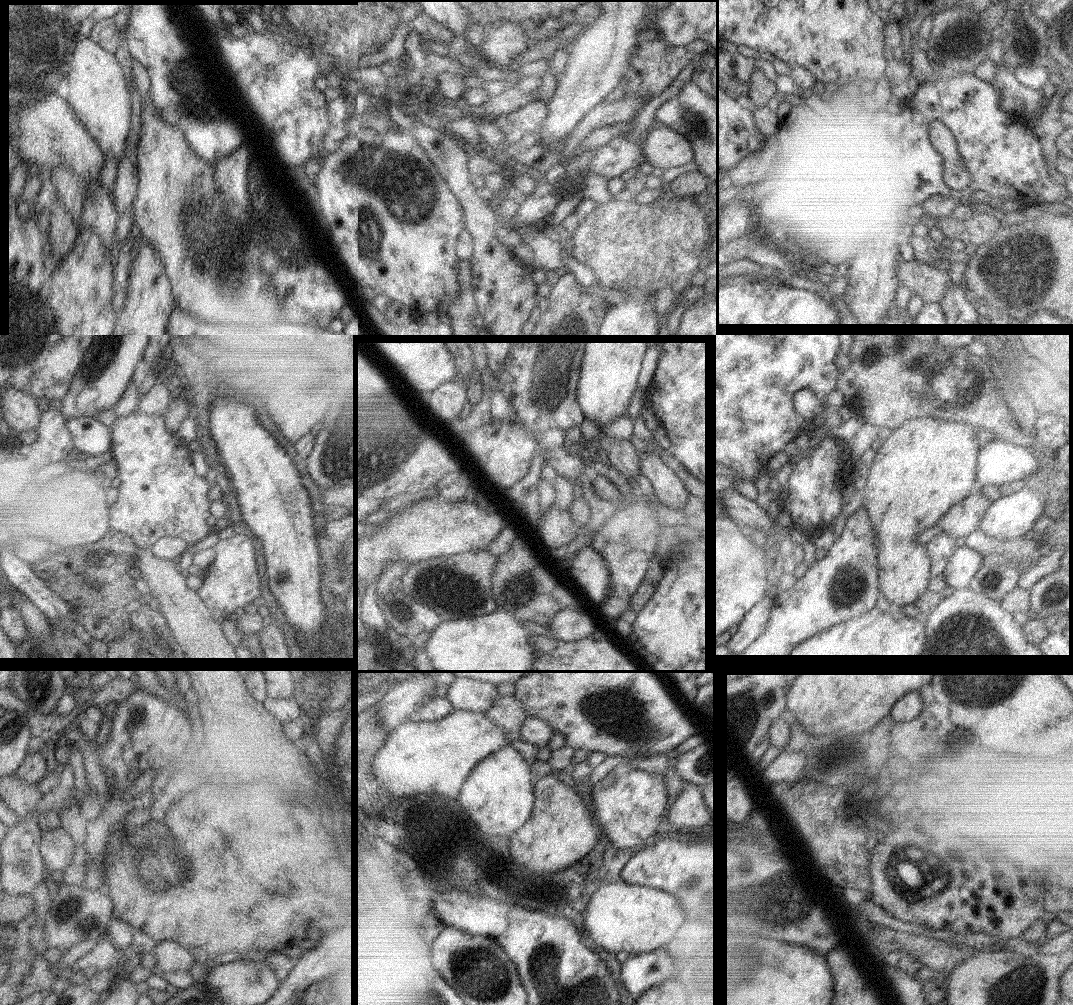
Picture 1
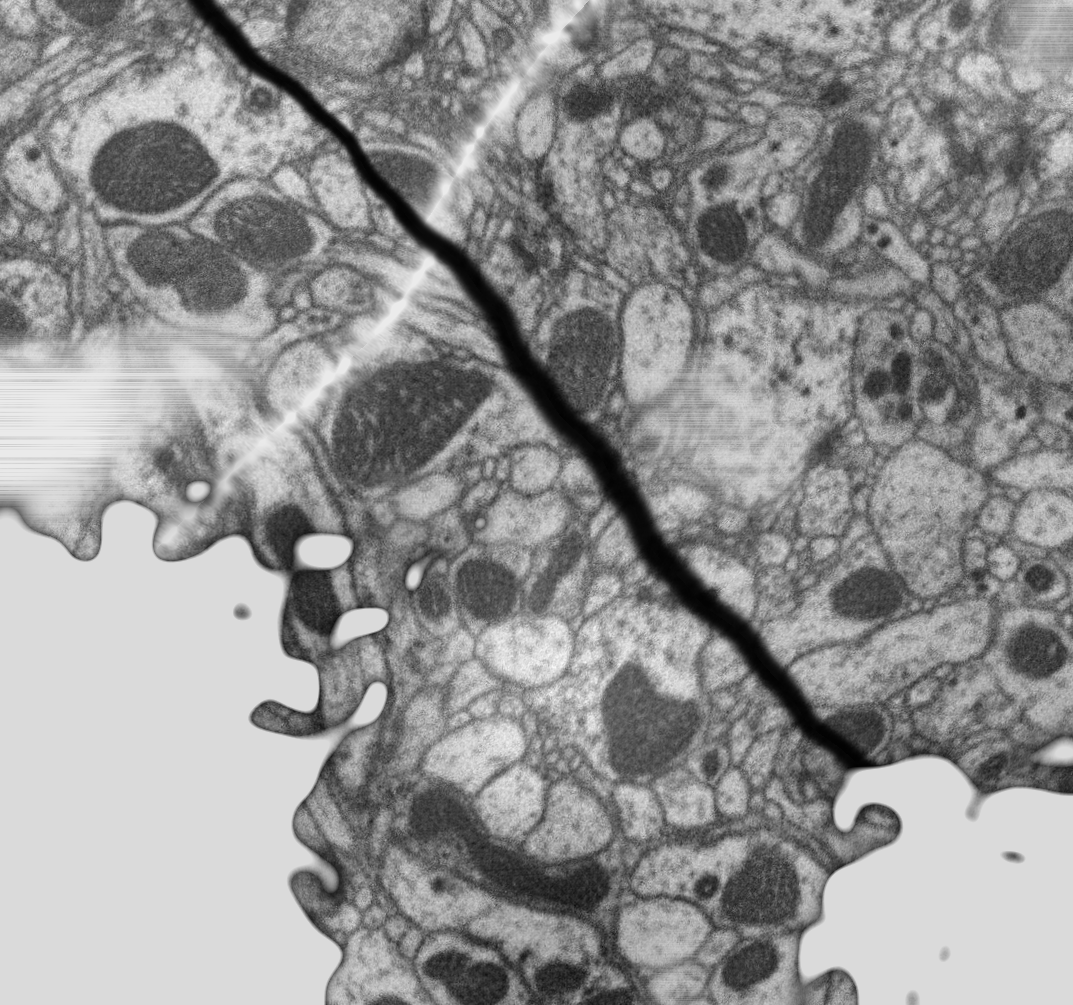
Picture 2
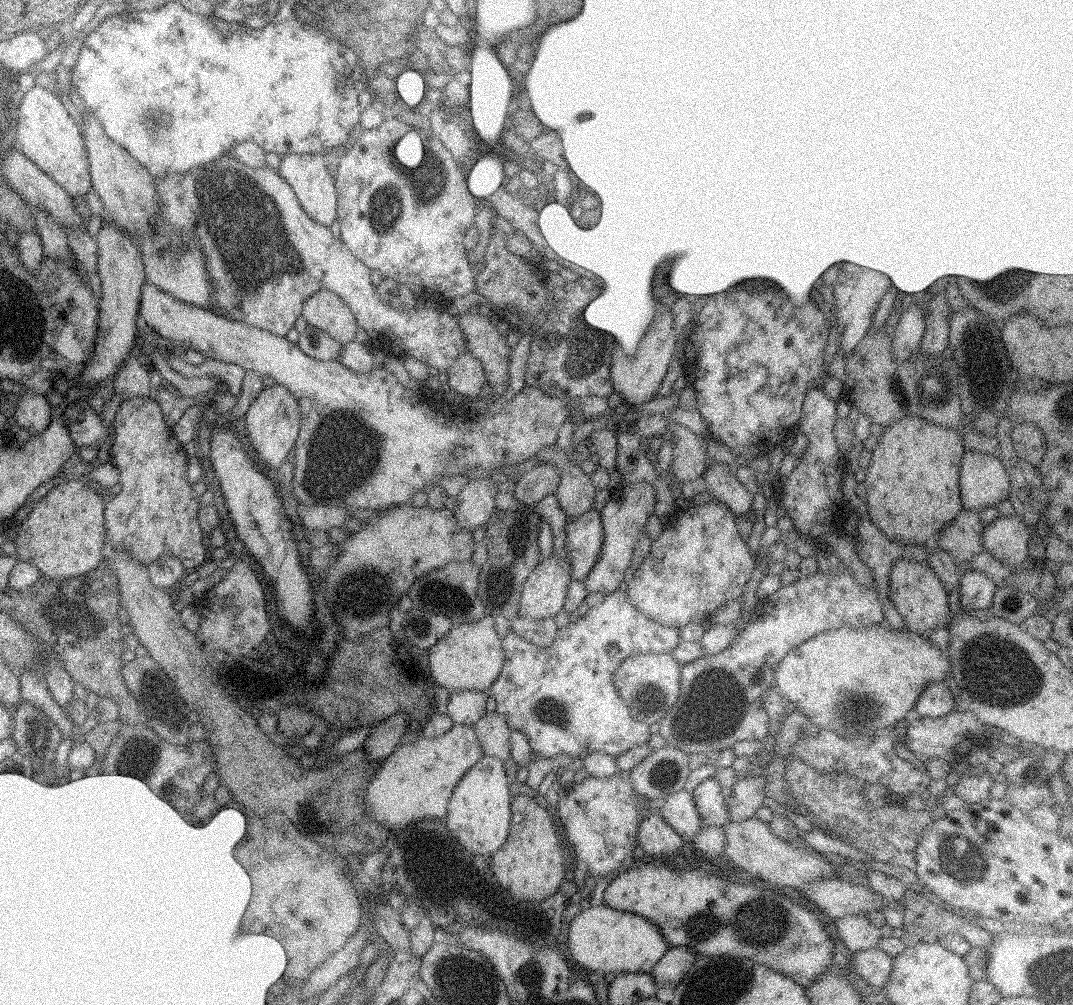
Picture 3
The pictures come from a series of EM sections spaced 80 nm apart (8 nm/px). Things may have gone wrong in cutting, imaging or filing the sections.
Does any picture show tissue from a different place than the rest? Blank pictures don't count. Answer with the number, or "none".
none

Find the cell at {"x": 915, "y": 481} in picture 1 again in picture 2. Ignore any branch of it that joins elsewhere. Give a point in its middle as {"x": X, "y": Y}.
{"x": 923, "y": 502}

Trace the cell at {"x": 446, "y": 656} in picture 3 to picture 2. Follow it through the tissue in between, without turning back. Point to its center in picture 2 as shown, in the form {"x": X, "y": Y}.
{"x": 532, "y": 651}

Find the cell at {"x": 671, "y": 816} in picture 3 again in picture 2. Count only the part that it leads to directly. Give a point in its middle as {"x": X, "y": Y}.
{"x": 733, "y": 796}

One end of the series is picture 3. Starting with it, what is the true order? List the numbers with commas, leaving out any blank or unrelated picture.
3, 1, 2

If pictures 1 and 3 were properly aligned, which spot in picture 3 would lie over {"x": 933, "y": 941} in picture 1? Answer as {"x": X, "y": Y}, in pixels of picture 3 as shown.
{"x": 984, "y": 921}

